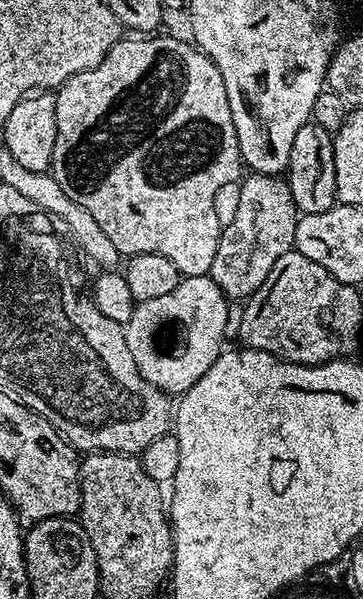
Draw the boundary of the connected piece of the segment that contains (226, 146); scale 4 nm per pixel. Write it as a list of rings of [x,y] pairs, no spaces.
[[[150,35],[148,38],[122,38],[101,62],[91,70],[83,70],[75,74],[69,81],[61,85],[55,92],[55,150],[53,151],[53,167],[51,174],[59,186],[63,186],[67,198],[71,202],[79,202],[95,222],[103,229],[103,234],[111,238],[111,243],[119,254],[126,257],[144,252],[163,254],[163,258],[171,258],[180,270],[182,277],[207,276],[211,270],[211,262],[215,262],[215,250],[219,246],[223,220],[217,217],[217,195],[243,172],[243,161],[239,150],[237,127],[231,118],[231,106],[227,86],[223,86],[223,78],[213,61],[194,46],[188,39],[176,40],[173,36]]]

